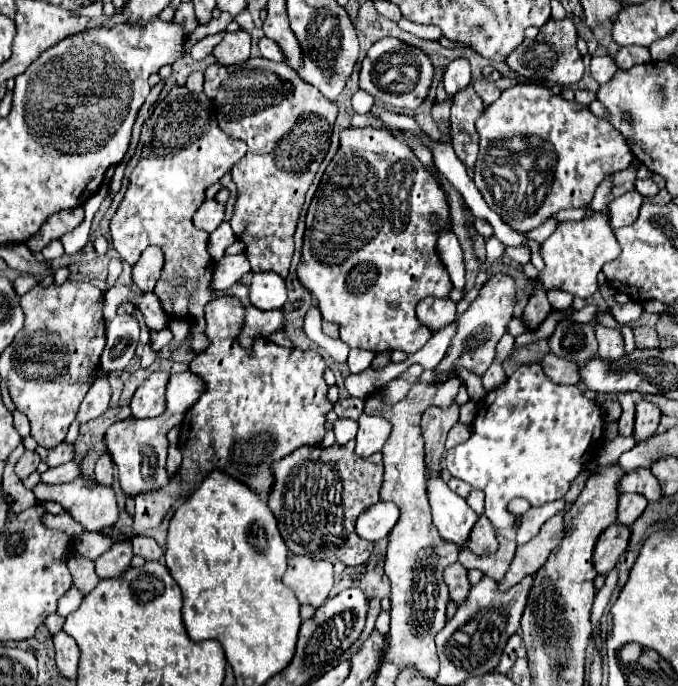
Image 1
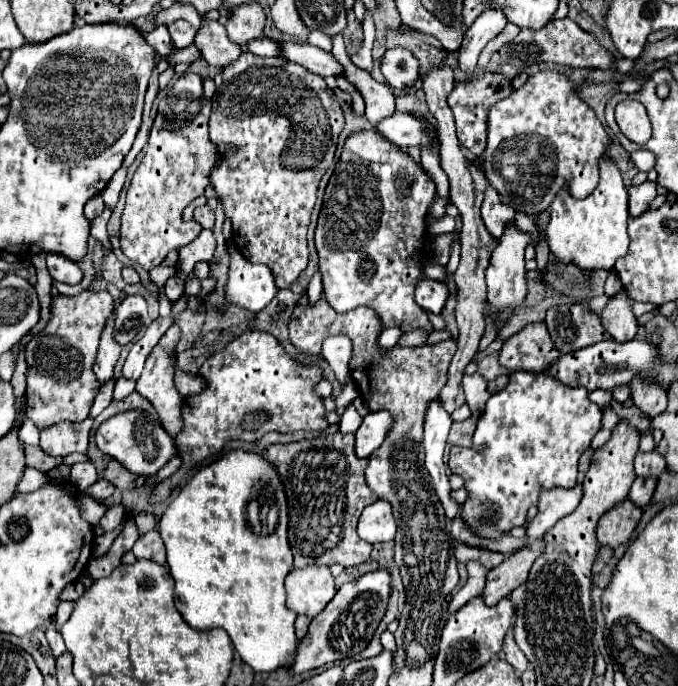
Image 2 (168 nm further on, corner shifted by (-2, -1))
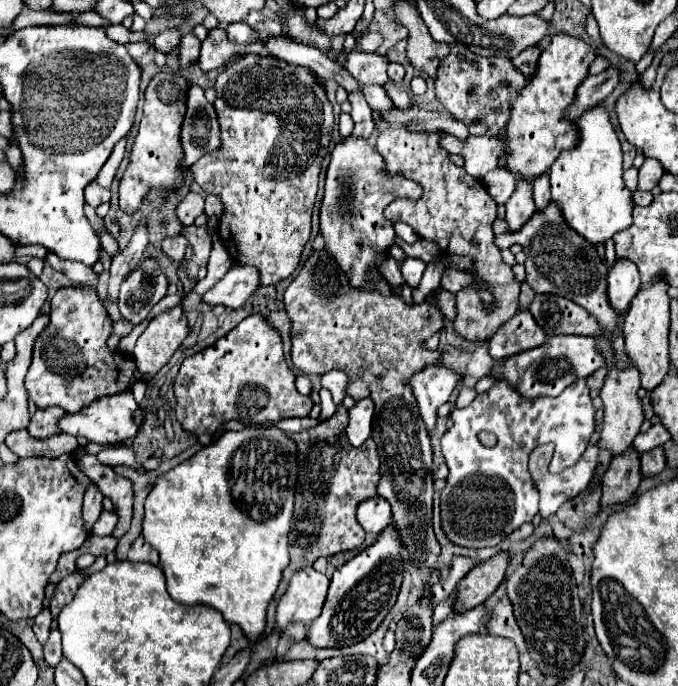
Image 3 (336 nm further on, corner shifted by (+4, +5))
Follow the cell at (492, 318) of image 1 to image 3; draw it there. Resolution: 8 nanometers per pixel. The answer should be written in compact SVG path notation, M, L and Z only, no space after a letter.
M518 181L516 191L506 203L506 223L508 223L508 233L520 231L524 223L536 213L534 199L532 199L532 183L530 181Z

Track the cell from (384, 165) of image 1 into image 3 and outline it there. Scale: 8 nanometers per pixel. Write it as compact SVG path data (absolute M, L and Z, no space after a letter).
M350 135L336 143L326 171L320 233L324 237L326 251L344 275L348 275L350 287L364 291L372 291L372 287L376 287L370 277L372 271L378 271L378 255L388 253L388 249L396 243L392 223L384 217L384 209L398 197L416 201L420 195L422 187L416 181L408 181L402 175L388 175L384 159L368 139Z

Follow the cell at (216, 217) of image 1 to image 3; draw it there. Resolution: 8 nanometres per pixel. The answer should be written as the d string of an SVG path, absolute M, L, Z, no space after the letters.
M192 191L184 197L184 201L176 209L176 215L182 225L192 225L194 219L202 213L204 213L204 197L198 193L192 193Z

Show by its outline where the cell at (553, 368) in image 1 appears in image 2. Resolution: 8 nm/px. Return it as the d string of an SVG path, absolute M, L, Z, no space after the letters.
M530 323L516 335L508 337L500 349L500 365L508 371L532 371L542 373L550 361L560 357L558 349L550 341L544 323Z

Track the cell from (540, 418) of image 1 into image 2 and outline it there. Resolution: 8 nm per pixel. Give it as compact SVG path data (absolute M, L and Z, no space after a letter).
M516 371L516 373L510 373L510 383L508 387L504 387L502 391L498 391L496 395L492 395L486 403L486 409L484 413L480 415L478 419L478 425L476 425L476 431L474 431L474 437L472 437L472 445L480 445L480 443L486 443L488 447L480 453L476 451L474 447L452 447L450 449L450 469L452 473L460 475L464 479L464 489L468 491L468 499L460 505L460 517L464 521L464 525L468 529L472 529L472 533L476 533L478 537L484 537L484 539L498 539L502 537L504 533L508 533L510 529L518 527L518 525L524 525L526 523L526 513L532 505L538 505L538 493L540 489L550 489L550 487L570 487L570 485L576 485L576 473L578 473L578 459L580 455L590 447L590 441L592 437L600 431L600 419L602 419L602 409L598 405L594 405L590 399L588 399L588 391L586 389L566 389L566 385L558 385L558 381L554 381L550 375L546 373L526 373L526 371Z

